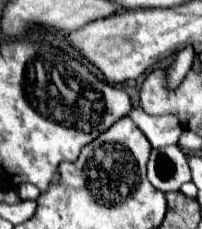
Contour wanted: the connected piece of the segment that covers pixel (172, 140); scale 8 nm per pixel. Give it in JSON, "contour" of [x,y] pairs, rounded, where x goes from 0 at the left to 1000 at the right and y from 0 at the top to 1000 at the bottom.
{"contour":[[[663,472],[644,515],[713,576],[752,646],[871,629],[881,594],[901,585],[901,550],[871,507],[743,507],[703,472]]]}

